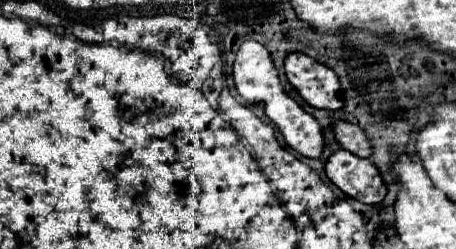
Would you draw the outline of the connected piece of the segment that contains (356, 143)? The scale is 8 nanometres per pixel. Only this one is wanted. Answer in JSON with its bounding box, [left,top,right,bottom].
[333,121,371,157]

